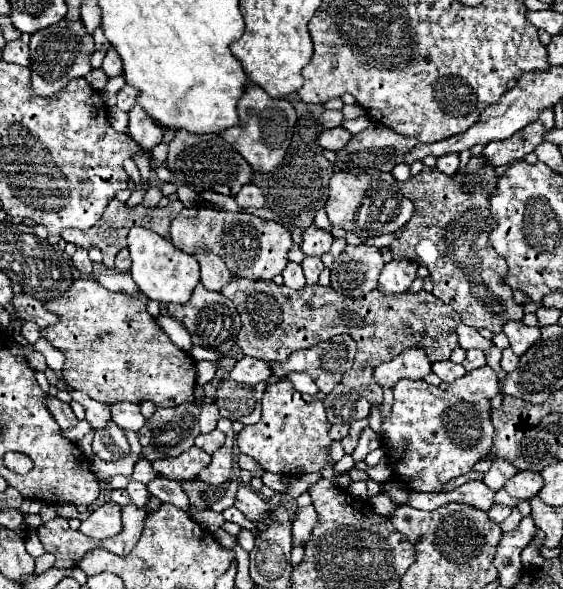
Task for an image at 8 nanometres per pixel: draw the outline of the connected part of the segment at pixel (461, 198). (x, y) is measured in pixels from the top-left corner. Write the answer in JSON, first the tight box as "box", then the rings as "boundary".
{"box":[393,155,523,333],"boundary":[[[471,155],[463,173],[447,177],[437,169],[423,169],[409,181],[401,181],[401,193],[413,201],[415,213],[405,225],[403,235],[393,241],[393,257],[409,257],[429,269],[433,291],[443,303],[455,307],[463,323],[485,327],[491,333],[501,331],[507,321],[523,319],[523,307],[513,301],[511,287],[505,283],[507,263],[489,243],[495,221],[487,209],[489,193],[495,191],[497,175],[487,167],[481,155]]]}

